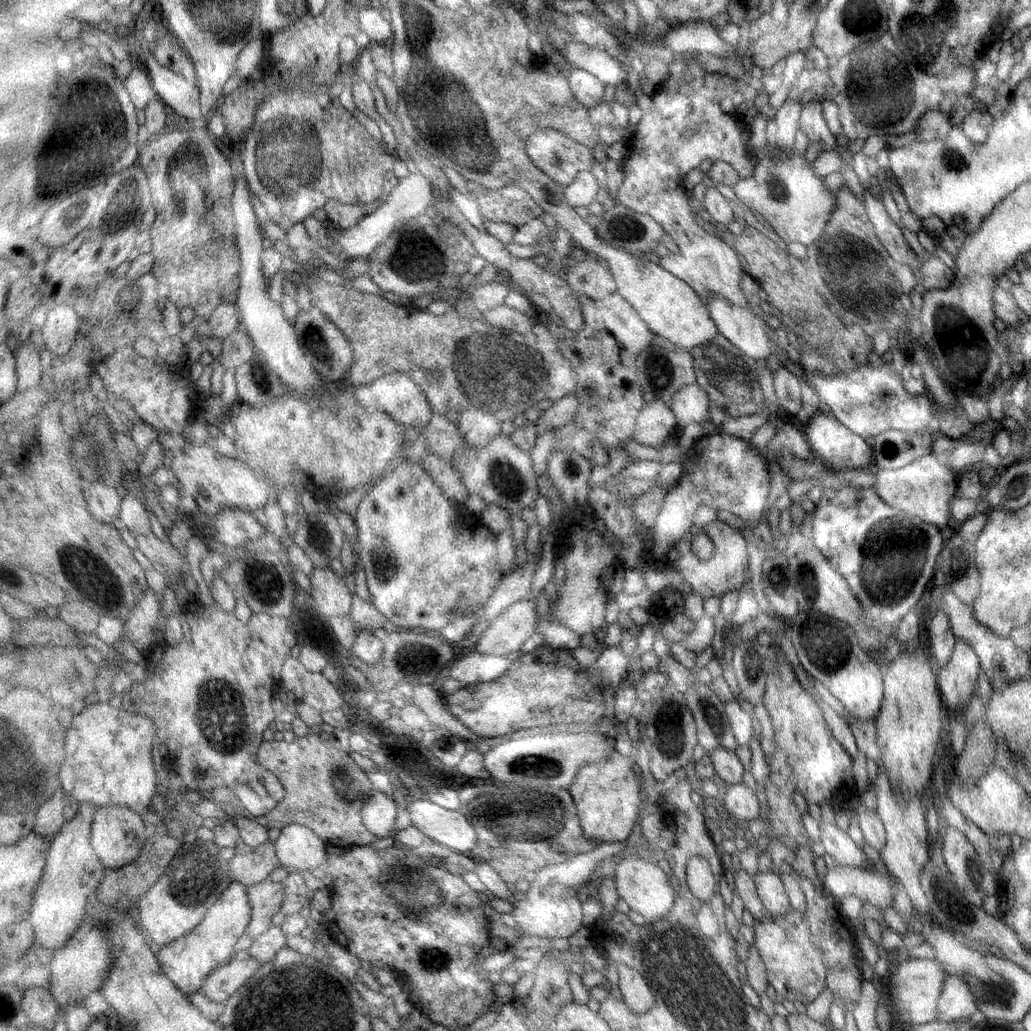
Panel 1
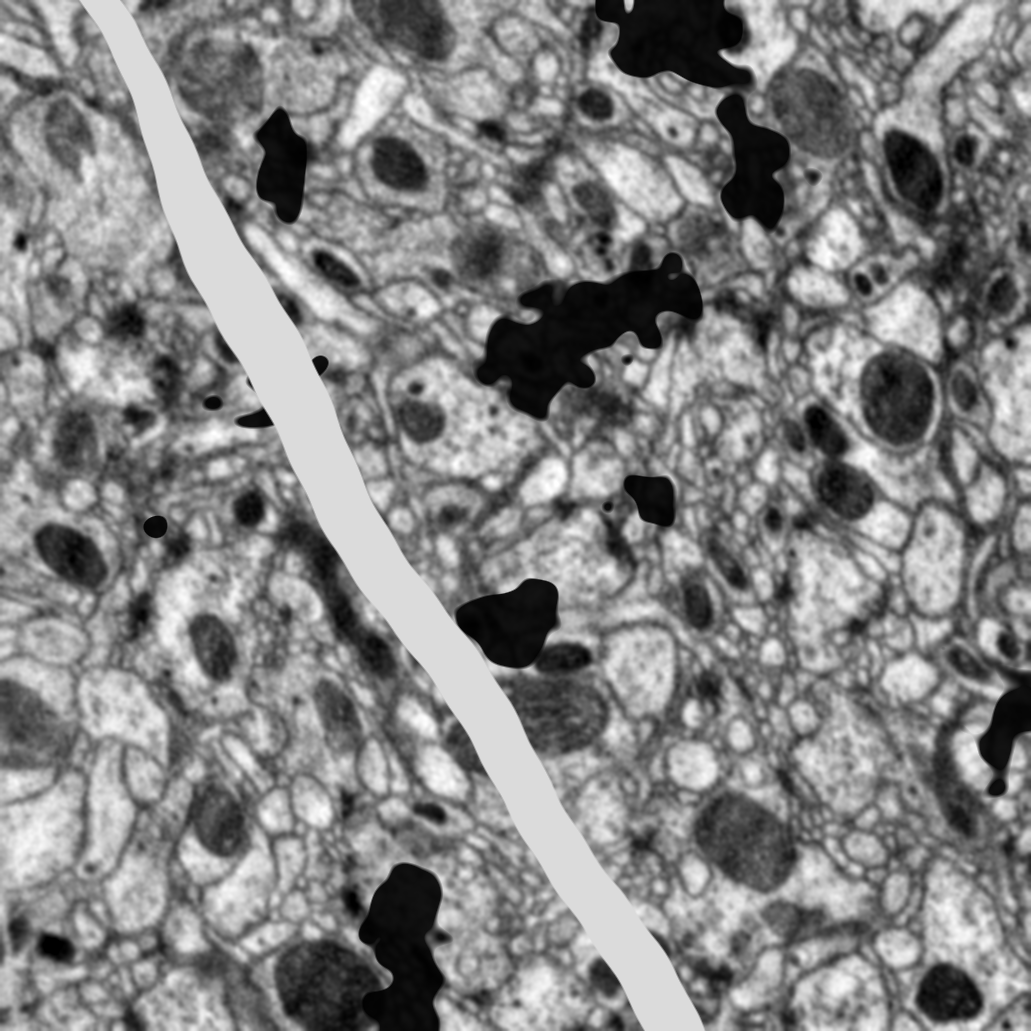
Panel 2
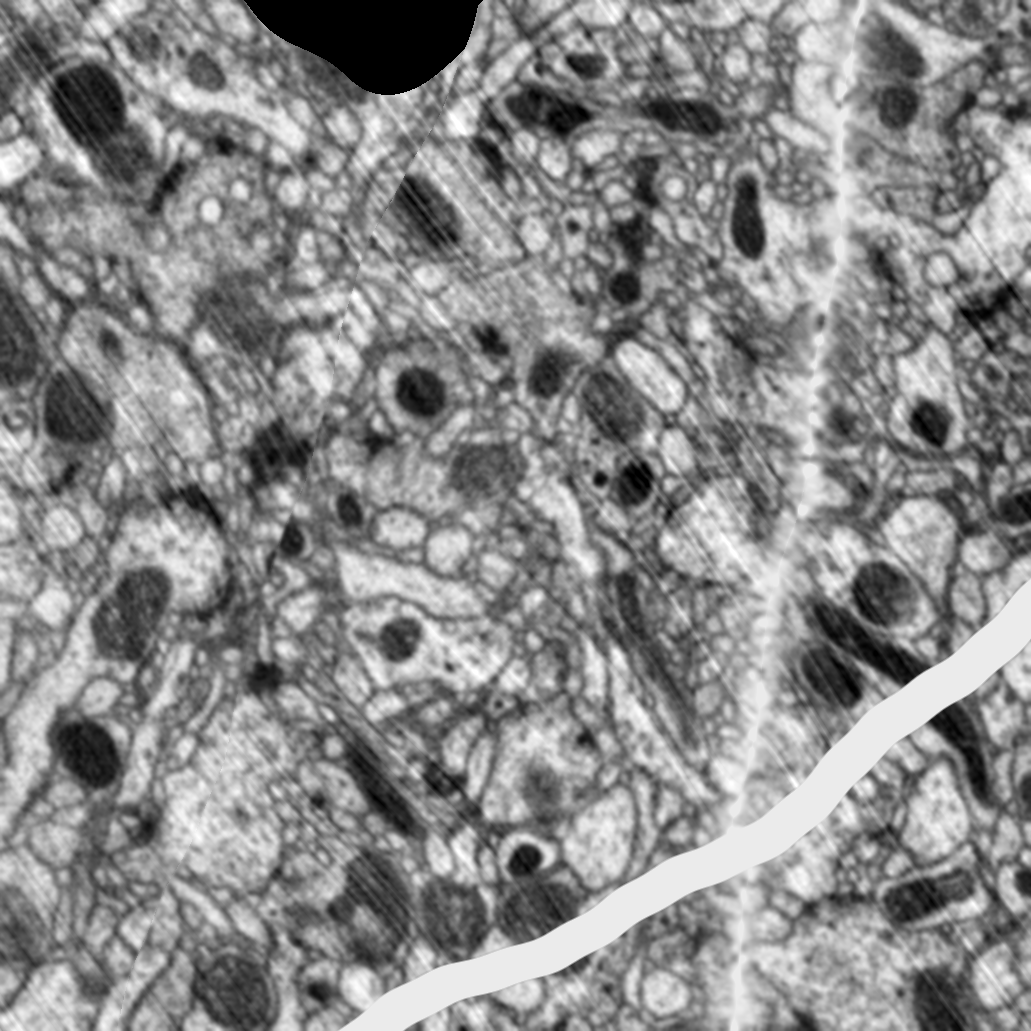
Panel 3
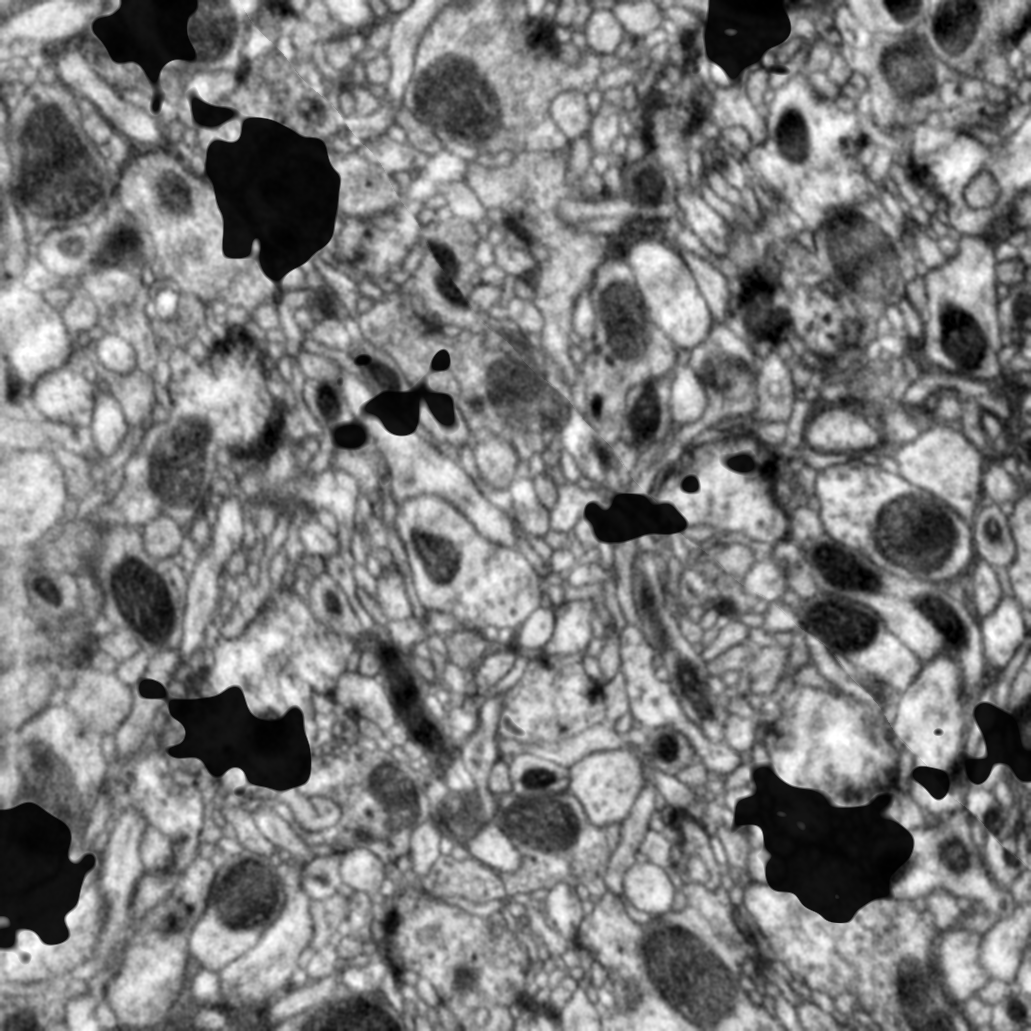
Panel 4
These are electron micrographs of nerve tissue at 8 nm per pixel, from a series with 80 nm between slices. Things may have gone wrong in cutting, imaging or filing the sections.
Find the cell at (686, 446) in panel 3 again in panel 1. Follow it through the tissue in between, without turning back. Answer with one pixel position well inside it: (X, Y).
(693, 405)

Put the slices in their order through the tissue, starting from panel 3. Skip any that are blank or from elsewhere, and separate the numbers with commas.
3, 4, 2, 1

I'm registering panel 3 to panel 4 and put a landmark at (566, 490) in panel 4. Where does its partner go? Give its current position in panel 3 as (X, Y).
(533, 537)

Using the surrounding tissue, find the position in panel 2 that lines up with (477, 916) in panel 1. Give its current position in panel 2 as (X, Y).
(478, 878)

